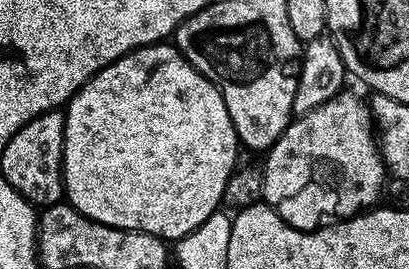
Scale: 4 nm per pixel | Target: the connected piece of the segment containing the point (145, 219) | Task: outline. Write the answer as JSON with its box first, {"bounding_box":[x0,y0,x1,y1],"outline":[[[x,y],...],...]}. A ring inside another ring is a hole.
{"bounding_box":[62,44,240,243],"outline":[[[177,44],[145,45],[143,49],[134,49],[128,55],[116,59],[111,65],[101,69],[95,77],[91,77],[70,98],[65,106],[64,116],[66,126],[62,144],[62,187],[65,200],[76,211],[80,211],[80,215],[96,223],[104,223],[108,227],[151,233],[167,243],[175,243],[189,232],[195,231],[196,227],[200,227],[210,215],[219,212],[223,204],[224,183],[228,183],[228,175],[232,175],[232,163],[236,163],[238,158],[240,142],[232,127],[228,107],[224,107],[224,99],[220,91],[207,77],[200,75],[200,71],[196,71],[192,63],[188,63],[185,55],[178,50]]]}

